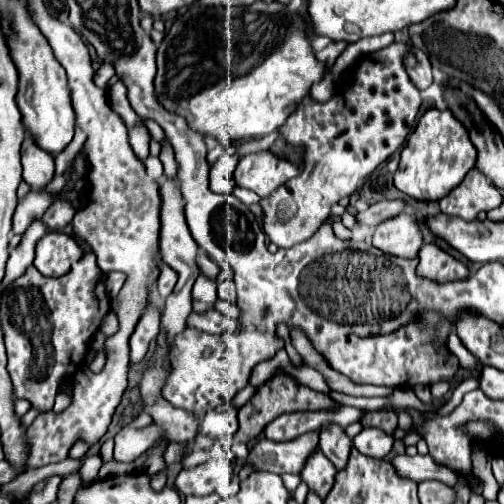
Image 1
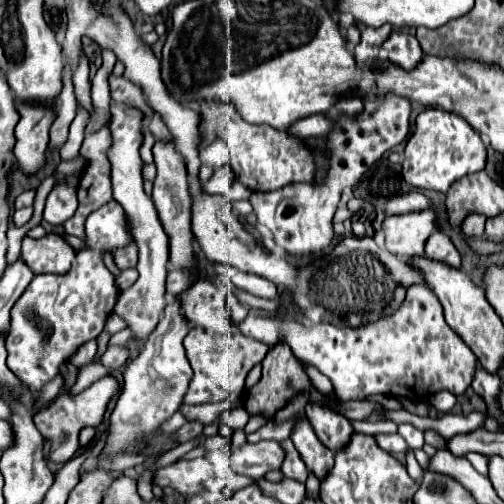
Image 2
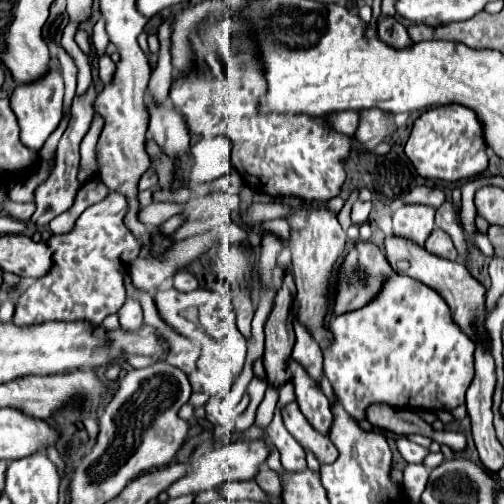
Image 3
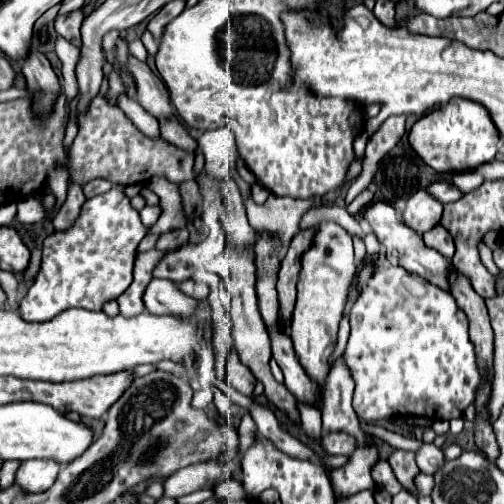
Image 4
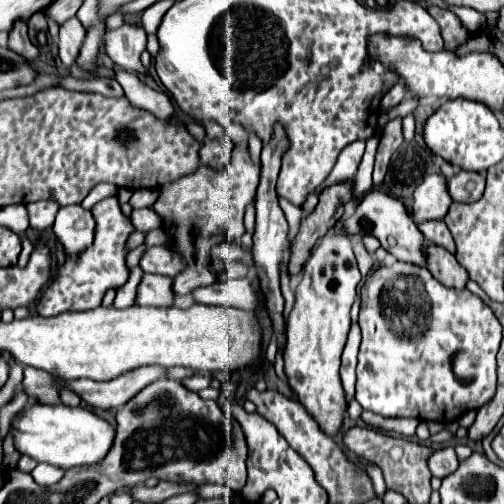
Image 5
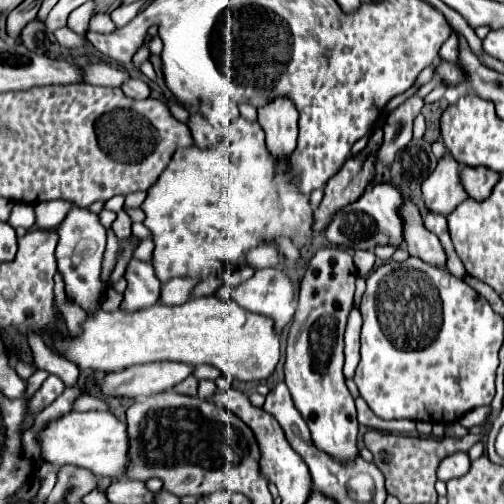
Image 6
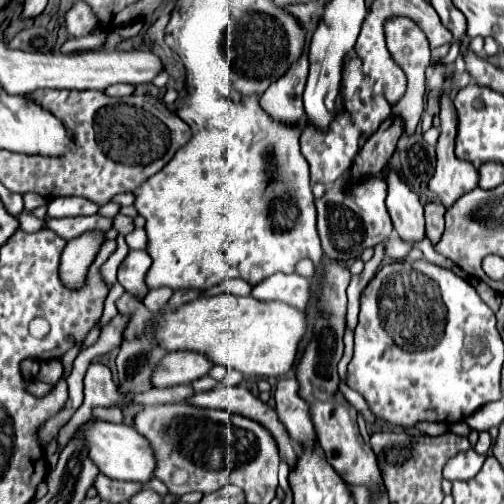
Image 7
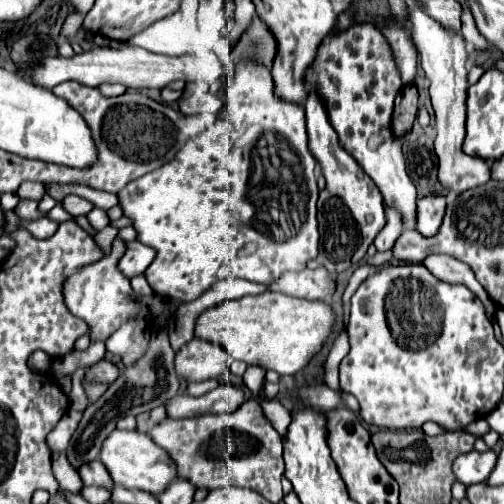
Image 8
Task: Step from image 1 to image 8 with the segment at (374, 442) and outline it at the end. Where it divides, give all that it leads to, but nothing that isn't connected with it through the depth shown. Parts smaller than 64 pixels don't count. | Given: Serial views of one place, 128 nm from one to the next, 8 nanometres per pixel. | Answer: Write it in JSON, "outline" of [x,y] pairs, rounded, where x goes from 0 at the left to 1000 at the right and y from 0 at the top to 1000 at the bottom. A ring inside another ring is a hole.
{"outline":[[[937,893],[937,897],[913,901],[897,921],[905,952],[925,964],[960,956],[972,944],[980,925],[984,925],[984,901],[976,901],[976,893],[964,893],[964,897]]]}

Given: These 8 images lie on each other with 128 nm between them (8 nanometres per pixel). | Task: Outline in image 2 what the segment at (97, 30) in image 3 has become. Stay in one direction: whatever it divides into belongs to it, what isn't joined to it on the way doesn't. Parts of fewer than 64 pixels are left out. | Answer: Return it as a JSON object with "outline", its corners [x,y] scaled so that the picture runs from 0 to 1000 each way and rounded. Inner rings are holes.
{"outline":[[[214,99],[202,103],[202,119],[206,127],[194,135],[187,159],[183,159],[183,202],[187,202],[187,234],[175,246],[175,258],[190,262],[206,250],[210,234],[218,230],[214,214],[218,214],[218,171],[214,171],[214,151],[230,127],[230,111]]]}

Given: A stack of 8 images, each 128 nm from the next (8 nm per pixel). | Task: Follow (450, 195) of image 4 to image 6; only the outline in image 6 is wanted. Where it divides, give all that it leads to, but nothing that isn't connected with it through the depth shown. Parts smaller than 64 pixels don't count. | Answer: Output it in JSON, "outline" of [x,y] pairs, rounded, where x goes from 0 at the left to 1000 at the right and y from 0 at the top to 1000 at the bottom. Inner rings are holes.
{"outline":[[[917,329],[917,337],[913,337],[913,361],[917,361],[929,393],[940,393],[940,397],[960,397],[976,381],[988,353],[992,353],[992,345],[976,341],[968,333]]]}

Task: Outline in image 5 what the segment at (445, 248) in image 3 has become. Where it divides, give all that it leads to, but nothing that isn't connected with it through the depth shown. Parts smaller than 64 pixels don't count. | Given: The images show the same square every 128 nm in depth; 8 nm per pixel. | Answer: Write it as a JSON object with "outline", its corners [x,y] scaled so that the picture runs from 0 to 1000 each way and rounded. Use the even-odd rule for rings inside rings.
{"outline":[[[857,437],[857,440],[841,440],[829,448],[833,460],[841,464],[841,472],[853,480],[853,484],[865,484],[865,488],[877,488],[885,492],[889,500],[901,504],[901,476],[897,476],[897,464],[889,456],[889,448],[877,440],[877,437]]]}

